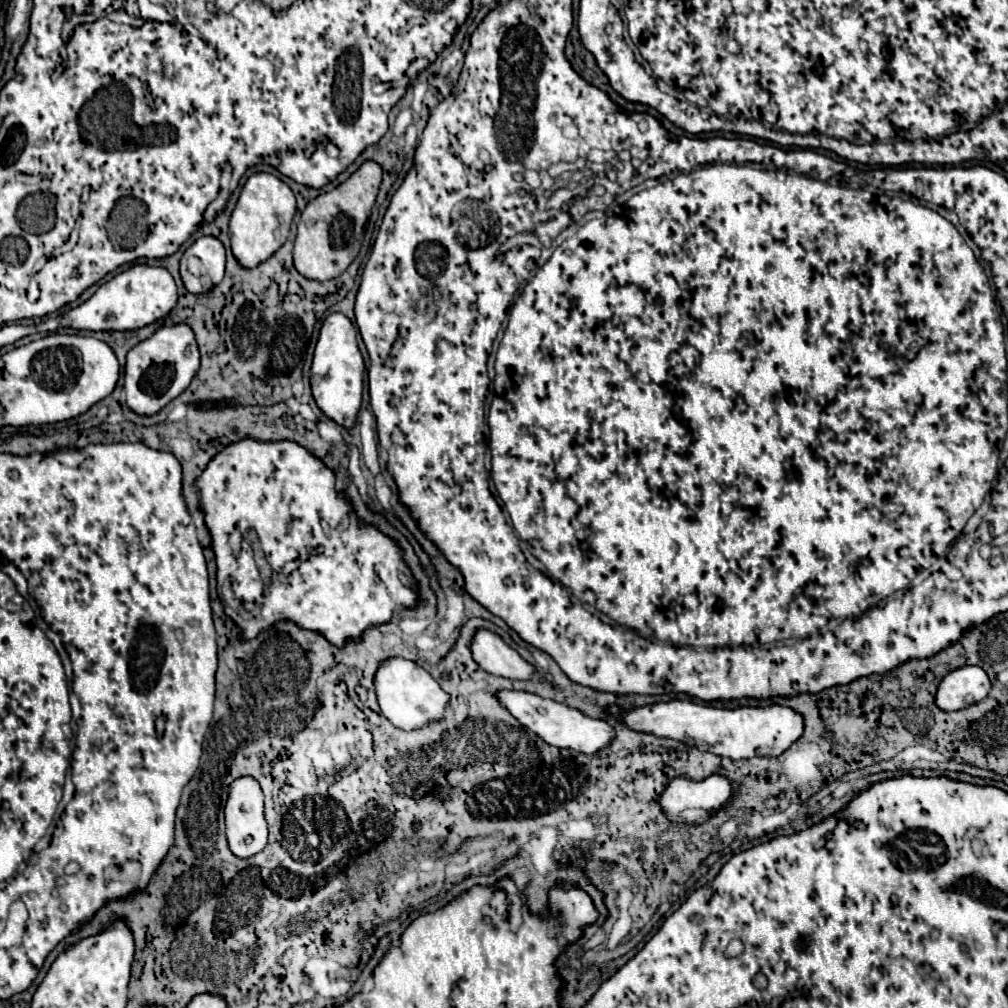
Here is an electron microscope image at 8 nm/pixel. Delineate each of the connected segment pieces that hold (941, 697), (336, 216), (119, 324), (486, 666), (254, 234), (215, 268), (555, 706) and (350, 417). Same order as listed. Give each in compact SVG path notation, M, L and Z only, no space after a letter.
M964 666L952 670L938 686L938 708L952 712L980 702L990 692L988 674L976 666Z
M366 160L338 188L334 188L332 192L324 192L308 202L308 206L300 216L298 234L294 240L294 266L302 276L312 280L336 278L358 256L362 246L364 224L374 206L380 182L382 182L380 164L374 160Z
M134 264L128 270L116 274L110 282L102 284L92 298L78 308L72 308L66 316L76 330L138 330L164 318L178 302L178 290L172 274L160 266Z
M488 630L476 632L472 642L472 656L482 670L496 676L528 680L536 672L532 664L522 660L516 650L512 650L500 636Z
M268 172L252 174L242 186L238 204L230 218L230 244L236 260L246 268L254 268L260 262L268 260L286 242L294 214L296 214L294 192L280 178Z
M216 236L198 238L180 260L180 276L192 294L202 294L224 278L226 250Z
M502 690L496 696L520 724L524 724L528 730L532 730L536 736L540 736L544 742L552 746L570 748L582 754L596 754L608 748L608 744L612 744L616 738L616 730L608 720L590 718L584 712L570 708L566 704L554 702L554 700L548 700L530 692L516 692L516 690Z
M334 312L322 322L320 336L316 342L312 370L310 370L312 396L318 408L328 418L332 418L334 422L346 428L352 428L362 404L362 386L364 386L362 382L364 382L364 360L356 342L356 328L344 314Z

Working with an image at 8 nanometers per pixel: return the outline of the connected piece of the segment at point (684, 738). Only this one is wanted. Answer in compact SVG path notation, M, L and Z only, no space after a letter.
M670 700L624 714L624 720L634 730L652 732L662 738L674 738L688 746L714 752L728 758L754 758L754 756L780 756L790 744L804 734L804 716L790 706L742 706L742 708L716 708L700 706L688 700Z

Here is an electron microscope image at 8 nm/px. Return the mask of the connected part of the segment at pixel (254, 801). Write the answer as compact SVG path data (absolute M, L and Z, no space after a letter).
M250 776L238 778L230 786L230 796L226 802L226 838L228 838L228 846L232 854L238 858L250 858L256 852L262 852L268 842L268 826L264 818L262 790L258 782Z

